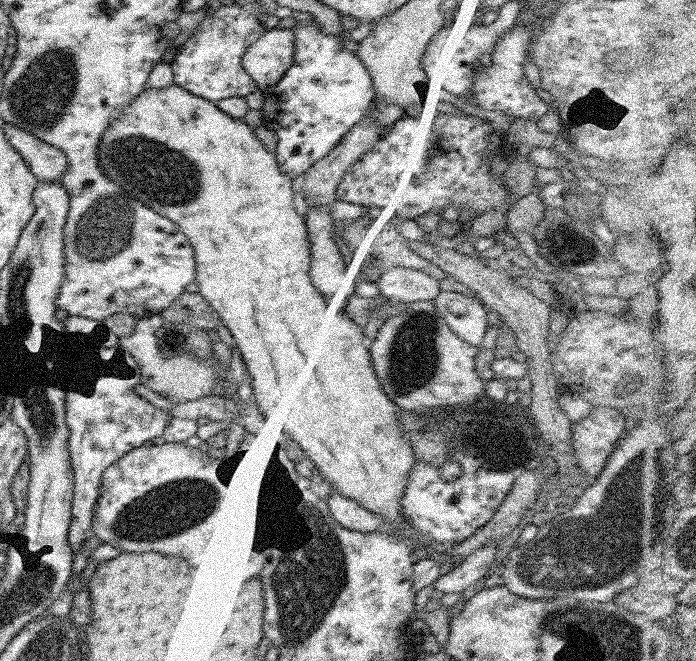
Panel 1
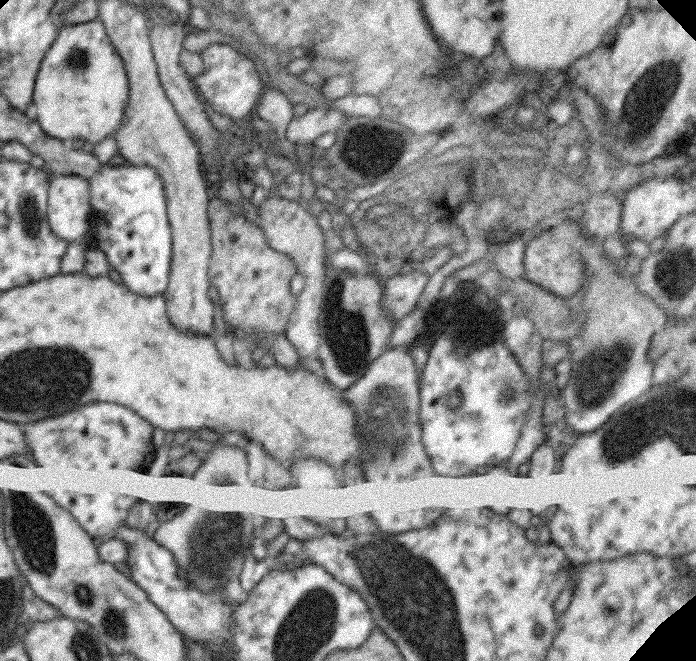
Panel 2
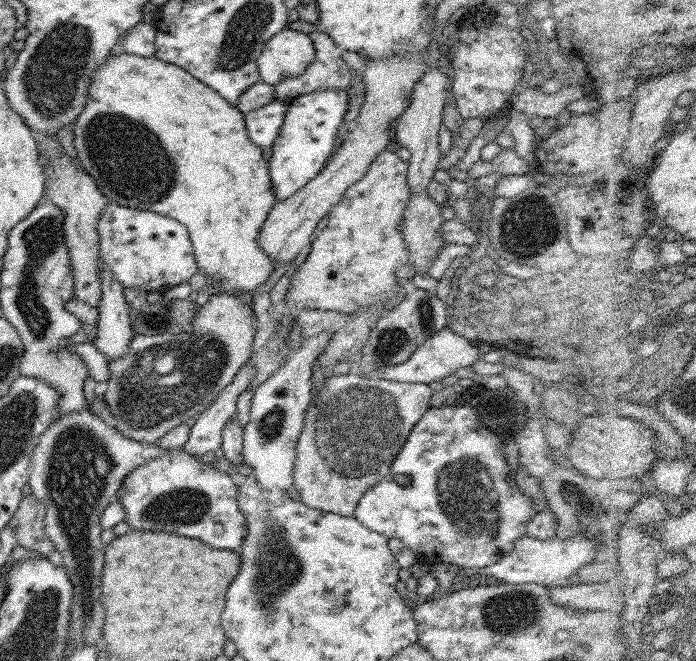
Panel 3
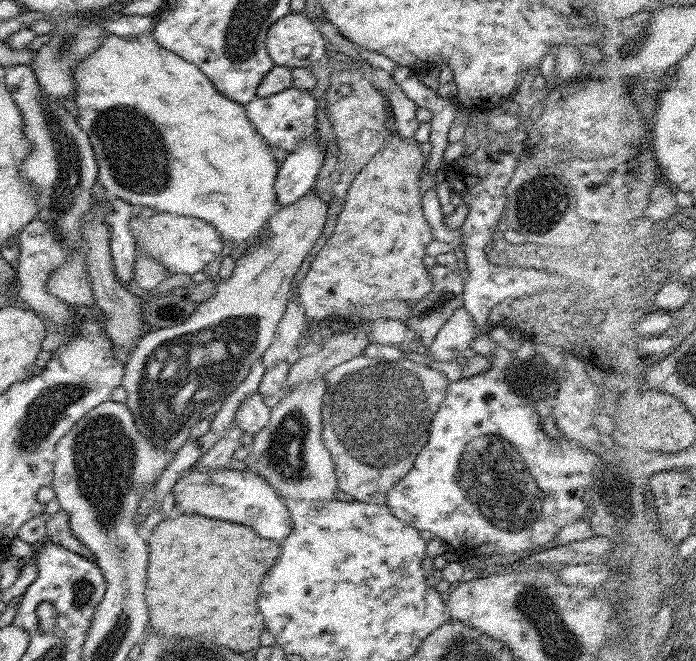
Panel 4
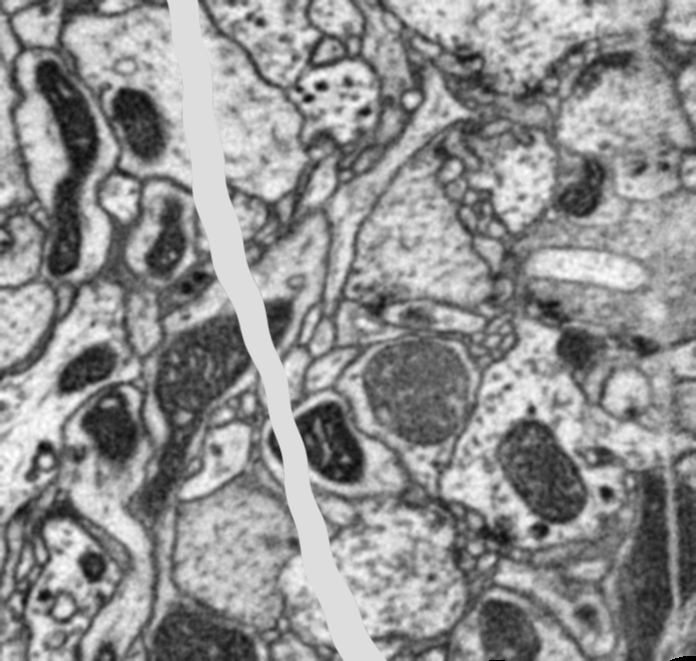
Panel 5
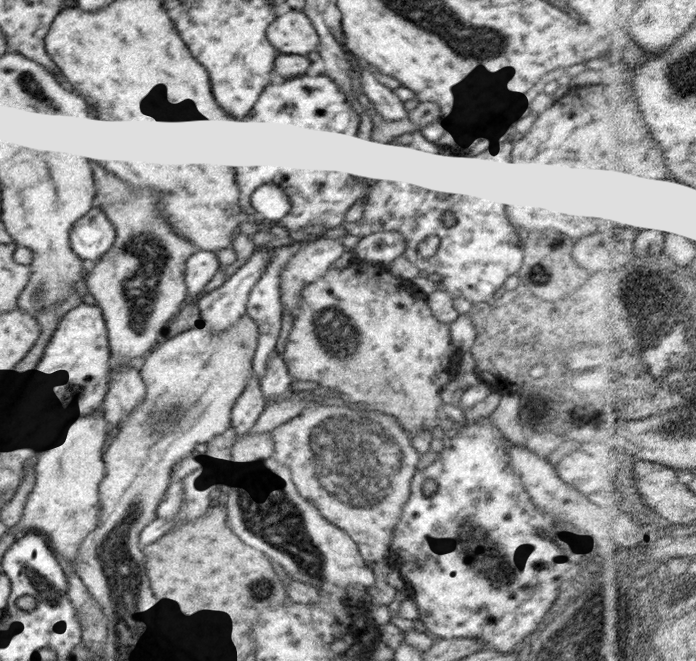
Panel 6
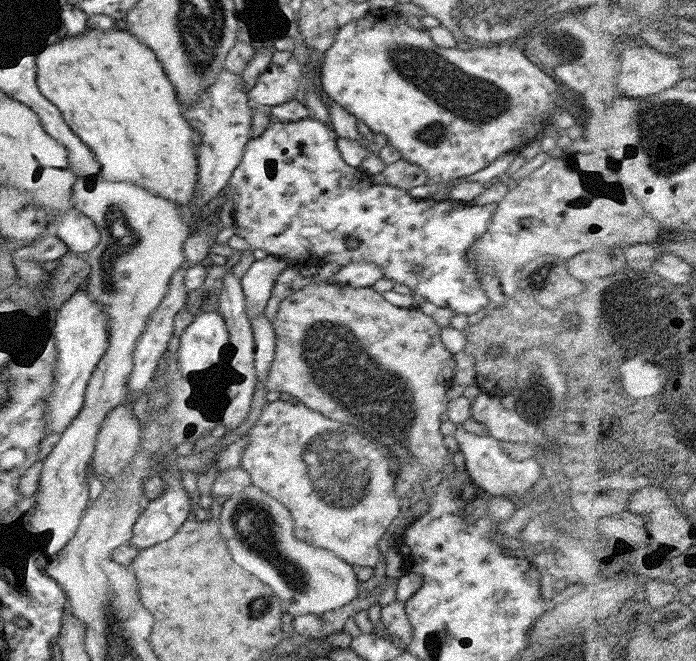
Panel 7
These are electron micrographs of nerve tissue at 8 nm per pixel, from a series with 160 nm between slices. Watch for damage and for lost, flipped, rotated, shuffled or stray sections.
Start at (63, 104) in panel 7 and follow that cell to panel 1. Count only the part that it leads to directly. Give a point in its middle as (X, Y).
(184, 159)

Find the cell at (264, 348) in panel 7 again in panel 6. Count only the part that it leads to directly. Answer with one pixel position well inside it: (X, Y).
(277, 381)

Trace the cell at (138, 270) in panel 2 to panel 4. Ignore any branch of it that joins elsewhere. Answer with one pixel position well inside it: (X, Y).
(296, 178)

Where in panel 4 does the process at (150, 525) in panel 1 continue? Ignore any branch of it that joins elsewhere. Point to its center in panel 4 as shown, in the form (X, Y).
(252, 502)

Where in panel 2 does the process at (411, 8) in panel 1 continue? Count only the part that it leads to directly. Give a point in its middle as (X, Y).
(152, 134)

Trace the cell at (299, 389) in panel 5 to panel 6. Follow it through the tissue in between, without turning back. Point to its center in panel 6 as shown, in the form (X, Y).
(250, 405)

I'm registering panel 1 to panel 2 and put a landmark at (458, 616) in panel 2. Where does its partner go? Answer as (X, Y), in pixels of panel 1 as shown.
(335, 617)

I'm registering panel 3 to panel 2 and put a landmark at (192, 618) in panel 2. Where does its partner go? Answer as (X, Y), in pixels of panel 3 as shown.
(96, 419)

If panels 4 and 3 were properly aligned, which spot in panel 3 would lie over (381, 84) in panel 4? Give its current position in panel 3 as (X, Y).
(377, 103)

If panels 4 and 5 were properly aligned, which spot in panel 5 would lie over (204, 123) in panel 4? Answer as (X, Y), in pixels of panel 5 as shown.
(245, 97)

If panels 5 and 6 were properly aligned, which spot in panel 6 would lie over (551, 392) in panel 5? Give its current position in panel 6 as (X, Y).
(489, 469)

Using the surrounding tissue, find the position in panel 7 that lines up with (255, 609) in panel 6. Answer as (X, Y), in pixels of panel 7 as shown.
(236, 628)

